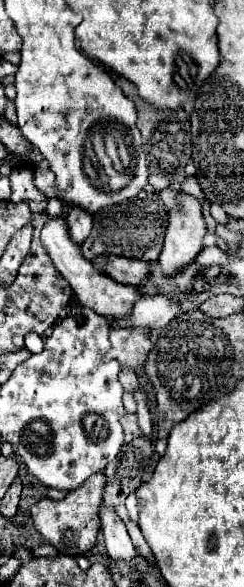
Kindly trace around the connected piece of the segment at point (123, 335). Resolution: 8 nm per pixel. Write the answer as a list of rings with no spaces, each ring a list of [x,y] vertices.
[[[117,329],[109,333],[111,339],[111,355],[127,369],[141,369],[145,365],[147,353],[151,351],[149,329]]]

